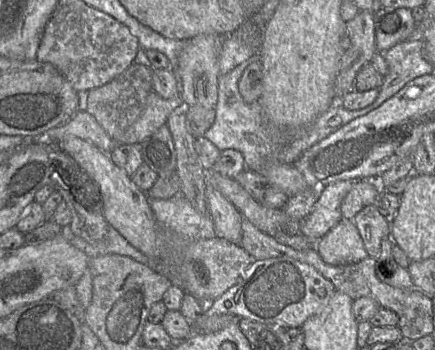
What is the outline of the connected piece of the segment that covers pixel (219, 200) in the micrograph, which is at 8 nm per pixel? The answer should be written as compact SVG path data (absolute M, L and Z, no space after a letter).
M208 184L205 195L216 237L240 245L242 240L242 220L244 218L242 214L228 198Z

